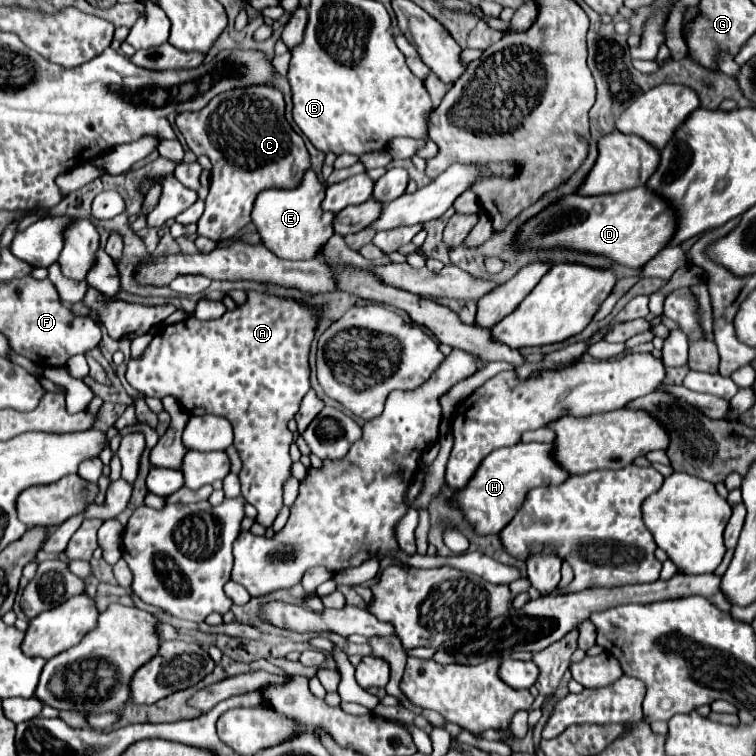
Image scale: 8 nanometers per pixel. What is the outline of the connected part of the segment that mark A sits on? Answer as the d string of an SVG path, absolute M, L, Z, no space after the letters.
M246 291L248 299L234 311L226 311L220 319L198 321L188 317L178 325L166 325L154 335L152 343L146 347L142 357L130 359L126 369L126 381L146 397L174 395L178 403L190 413L198 415L202 409L210 415L220 415L228 419L234 427L234 447L242 459L242 469L238 473L242 483L242 497L258 509L256 521L270 527L282 507L282 483L290 475L290 453L288 447L294 435L288 429L288 421L300 409L302 397L310 391L310 347L316 329L322 321L322 311L318 307L308 307L304 301L294 297L278 297L274 293Z

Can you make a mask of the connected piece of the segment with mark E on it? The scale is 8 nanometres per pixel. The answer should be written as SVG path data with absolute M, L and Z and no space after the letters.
M308 169L294 189L264 189L258 193L252 209L252 223L258 227L264 245L280 259L314 259L334 233L334 213L322 211L322 199L324 183L318 181L314 169Z

